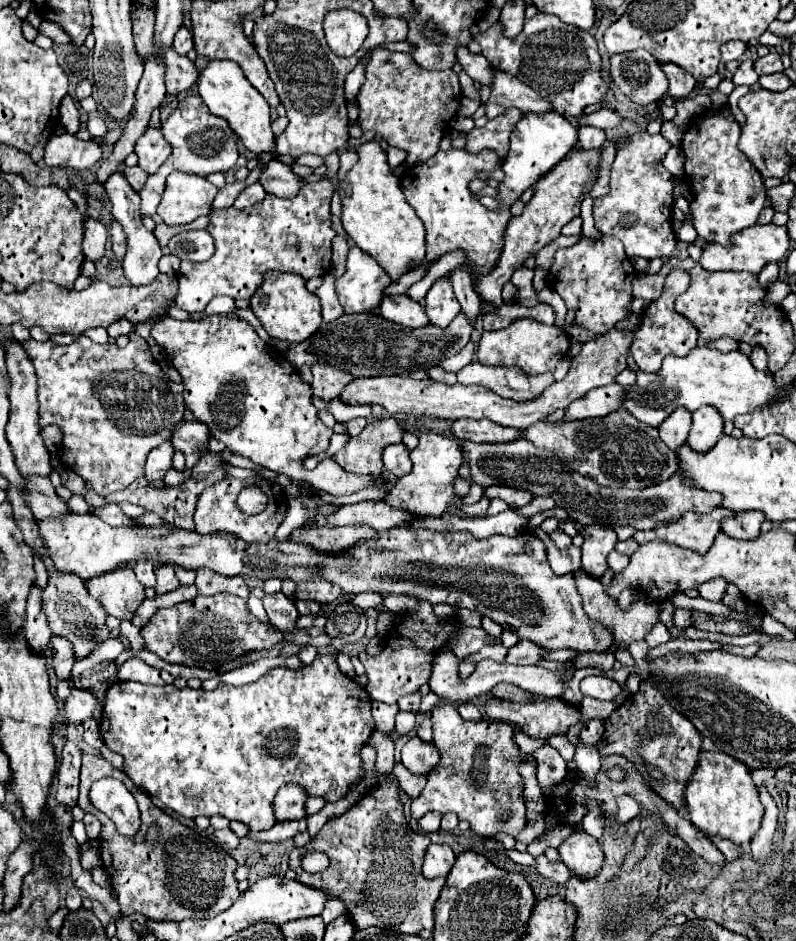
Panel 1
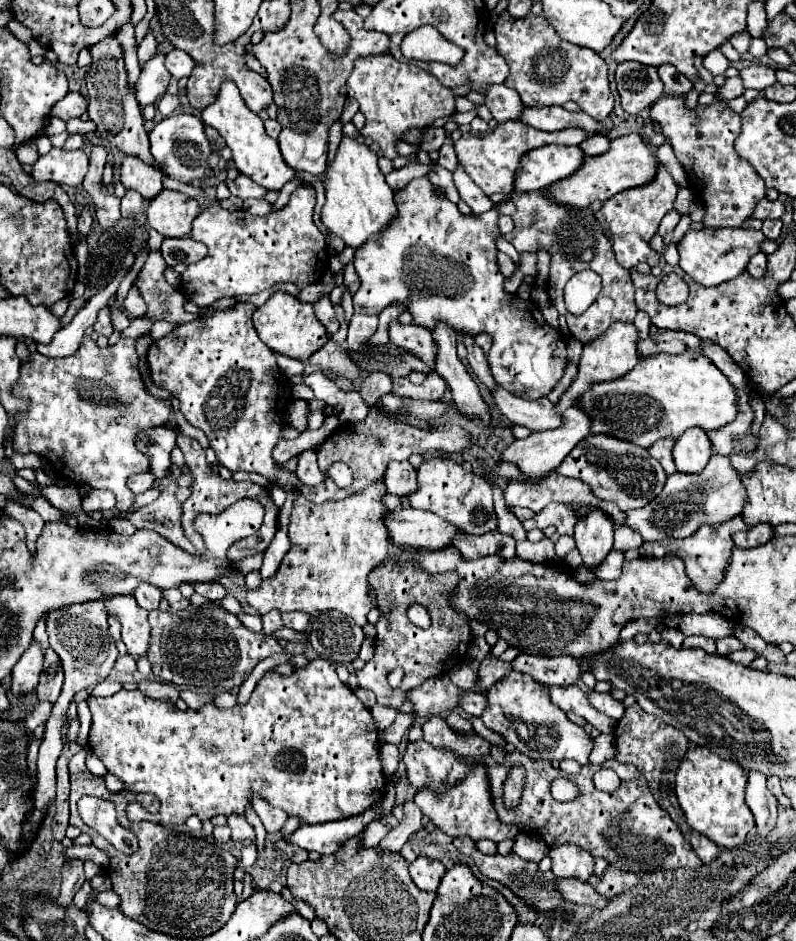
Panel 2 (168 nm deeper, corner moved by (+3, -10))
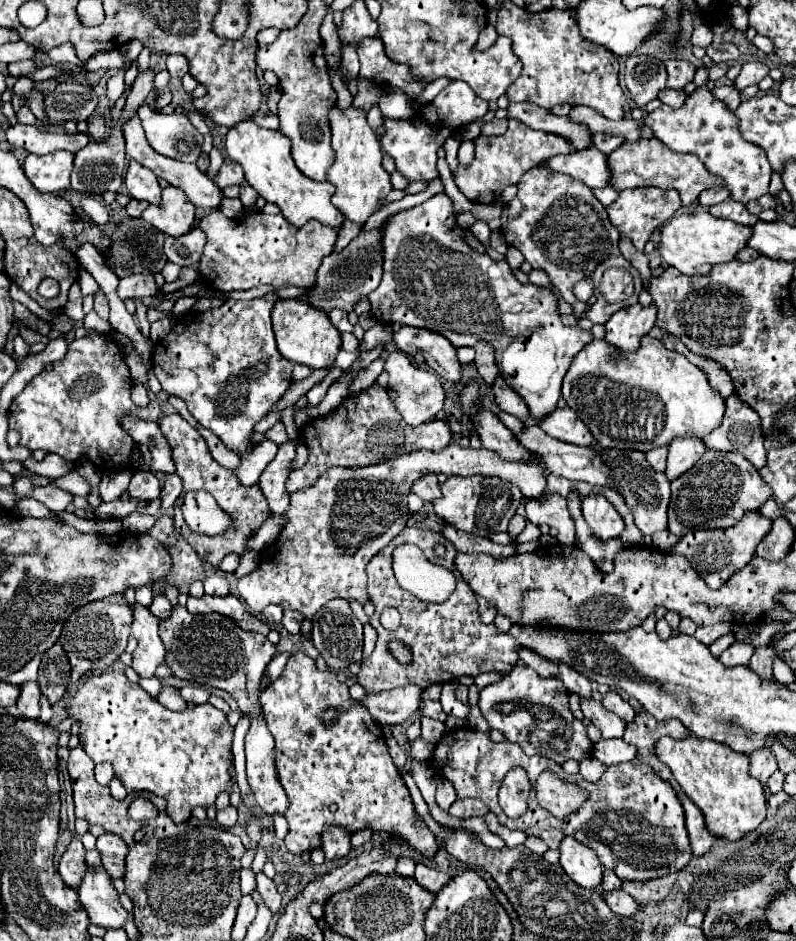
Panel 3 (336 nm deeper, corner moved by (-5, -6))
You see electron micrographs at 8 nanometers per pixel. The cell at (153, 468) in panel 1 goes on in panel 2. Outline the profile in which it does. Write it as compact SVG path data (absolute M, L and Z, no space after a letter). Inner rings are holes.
M147 471L147 473L139 473L139 475L131 475L127 485L135 495L139 495L139 493L145 493L153 483L155 483L155 475L151 471Z

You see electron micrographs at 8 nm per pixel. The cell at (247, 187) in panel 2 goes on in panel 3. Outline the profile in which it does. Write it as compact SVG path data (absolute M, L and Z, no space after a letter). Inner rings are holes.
M223 163L215 177L215 185L221 189L225 189L227 185L241 185L243 181L245 181L245 175L243 175L239 163Z

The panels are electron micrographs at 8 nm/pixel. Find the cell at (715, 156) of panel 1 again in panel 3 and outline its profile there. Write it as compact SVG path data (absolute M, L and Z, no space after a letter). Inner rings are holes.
M699 87L689 97L683 89L663 89L659 101L665 105L649 113L643 123L651 127L655 137L663 141L671 151L695 153L711 173L725 179L725 187L731 191L733 201L749 203L751 199L759 199L769 191L771 167L769 161L765 159L765 151L743 139L739 133L735 113L731 113L721 101L713 99L707 87ZM671 107L679 107L679 109L671 109Z

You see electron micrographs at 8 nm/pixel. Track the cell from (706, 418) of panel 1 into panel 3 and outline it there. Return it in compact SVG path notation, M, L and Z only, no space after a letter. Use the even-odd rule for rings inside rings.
M685 437L685 439L675 439L669 445L669 457L667 457L667 467L665 467L665 477L669 481L681 477L685 471L689 471L697 459L705 453L705 445L701 439Z

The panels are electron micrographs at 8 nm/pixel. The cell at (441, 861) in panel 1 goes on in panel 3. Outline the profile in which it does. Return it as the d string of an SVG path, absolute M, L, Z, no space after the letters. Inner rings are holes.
M417 865L417 869L415 869L415 881L423 889L427 889L431 893L439 893L445 887L445 883L449 883L449 875L447 873L441 873L441 871L433 869L433 867Z

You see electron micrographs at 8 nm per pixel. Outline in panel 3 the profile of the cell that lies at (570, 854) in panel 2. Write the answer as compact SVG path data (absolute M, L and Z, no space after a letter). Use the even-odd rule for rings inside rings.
M565 837L559 845L561 851L561 867L563 871L581 887L585 889L595 889L601 885L601 875L603 875L603 865L599 863L597 855L577 843L573 837Z

